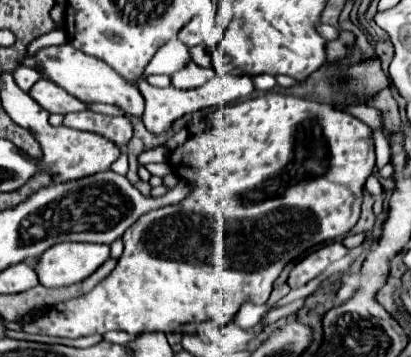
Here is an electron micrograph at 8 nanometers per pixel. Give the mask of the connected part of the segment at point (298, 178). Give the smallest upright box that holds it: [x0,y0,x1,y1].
[22,93,376,337]

